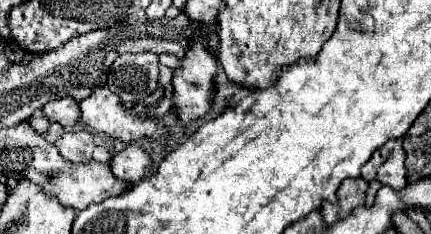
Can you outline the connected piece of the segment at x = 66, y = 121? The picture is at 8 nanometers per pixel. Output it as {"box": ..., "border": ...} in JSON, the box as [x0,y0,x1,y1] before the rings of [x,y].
{"box":[42,97,80,129],"border":[[[72,97],[48,101],[42,107],[42,111],[50,123],[60,123],[64,129],[72,129],[80,121],[80,107],[78,107],[78,101]]]}

